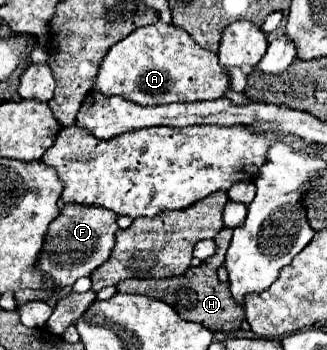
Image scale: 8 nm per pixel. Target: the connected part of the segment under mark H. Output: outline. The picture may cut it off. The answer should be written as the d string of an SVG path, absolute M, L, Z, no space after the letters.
M224 227L214 239L216 247L218 247L214 257L210 257L200 267L190 267L186 271L186 275L170 277L170 279L126 279L126 281L120 281L116 285L116 289L120 293L138 293L138 295L160 299L160 301L168 303L172 309L176 309L180 319L200 323L200 325L204 325L210 331L226 331L226 333L230 333L234 329L240 329L240 325L244 321L244 311L242 311L240 305L236 305L236 301L232 301L232 293L228 289L228 283L220 283L218 277L216 277L216 269L224 261L224 255L226 255L230 239L232 239L232 229Z

